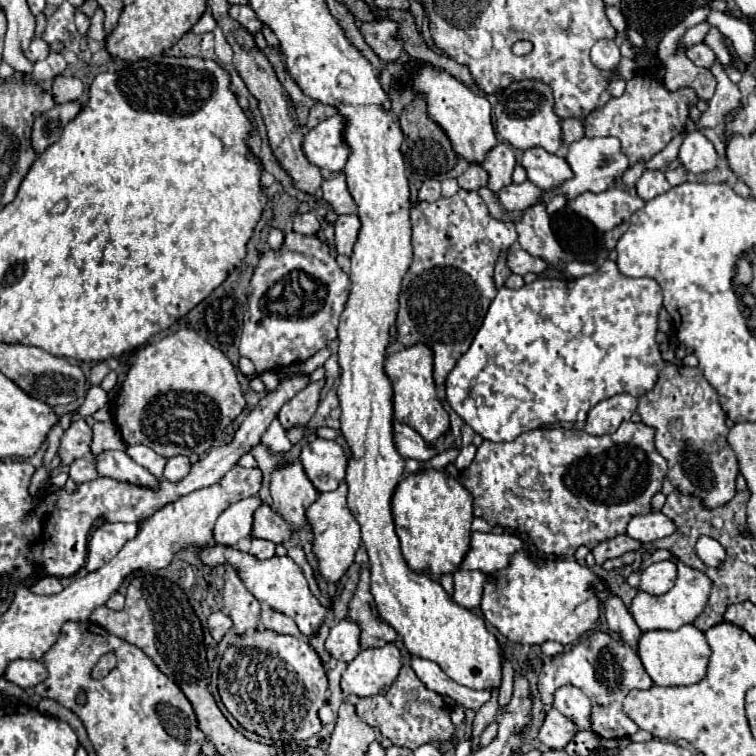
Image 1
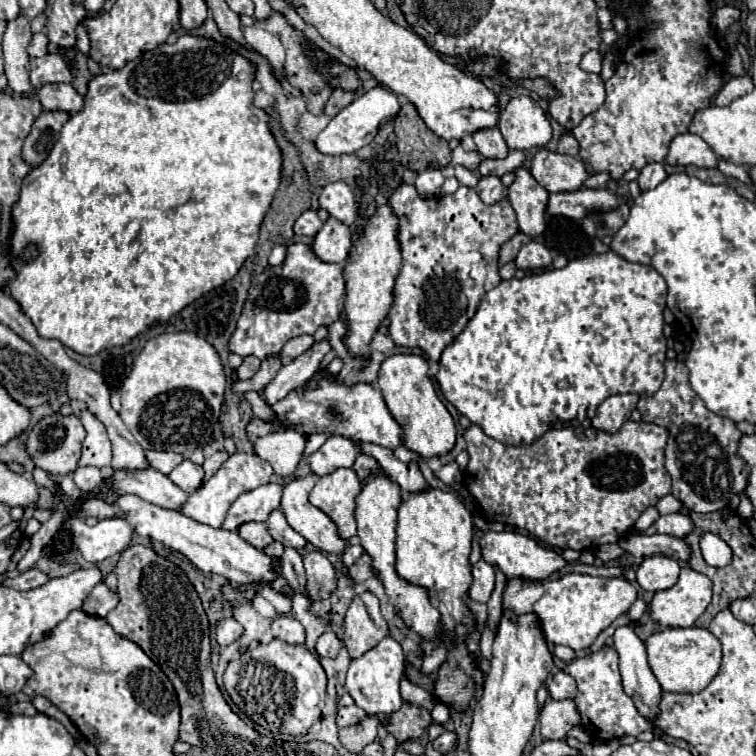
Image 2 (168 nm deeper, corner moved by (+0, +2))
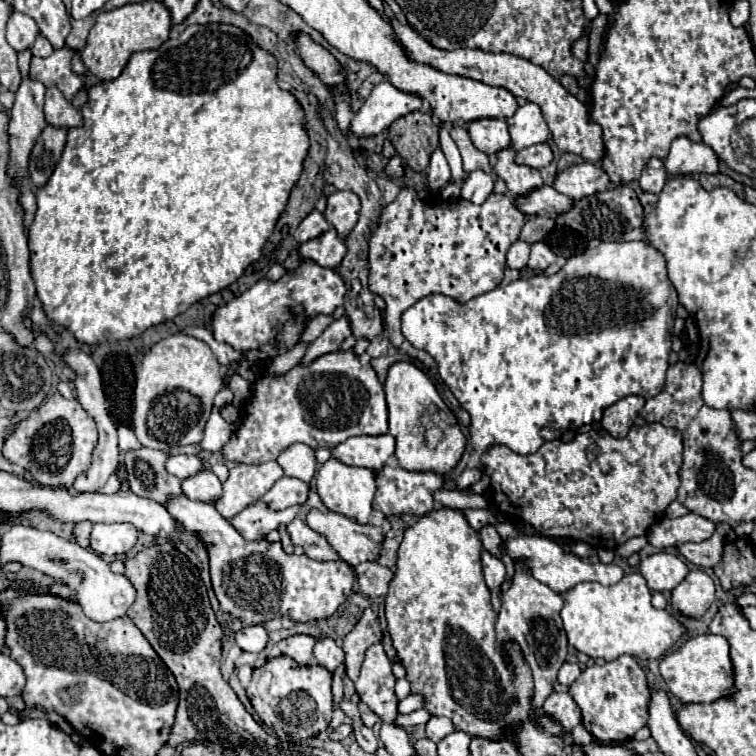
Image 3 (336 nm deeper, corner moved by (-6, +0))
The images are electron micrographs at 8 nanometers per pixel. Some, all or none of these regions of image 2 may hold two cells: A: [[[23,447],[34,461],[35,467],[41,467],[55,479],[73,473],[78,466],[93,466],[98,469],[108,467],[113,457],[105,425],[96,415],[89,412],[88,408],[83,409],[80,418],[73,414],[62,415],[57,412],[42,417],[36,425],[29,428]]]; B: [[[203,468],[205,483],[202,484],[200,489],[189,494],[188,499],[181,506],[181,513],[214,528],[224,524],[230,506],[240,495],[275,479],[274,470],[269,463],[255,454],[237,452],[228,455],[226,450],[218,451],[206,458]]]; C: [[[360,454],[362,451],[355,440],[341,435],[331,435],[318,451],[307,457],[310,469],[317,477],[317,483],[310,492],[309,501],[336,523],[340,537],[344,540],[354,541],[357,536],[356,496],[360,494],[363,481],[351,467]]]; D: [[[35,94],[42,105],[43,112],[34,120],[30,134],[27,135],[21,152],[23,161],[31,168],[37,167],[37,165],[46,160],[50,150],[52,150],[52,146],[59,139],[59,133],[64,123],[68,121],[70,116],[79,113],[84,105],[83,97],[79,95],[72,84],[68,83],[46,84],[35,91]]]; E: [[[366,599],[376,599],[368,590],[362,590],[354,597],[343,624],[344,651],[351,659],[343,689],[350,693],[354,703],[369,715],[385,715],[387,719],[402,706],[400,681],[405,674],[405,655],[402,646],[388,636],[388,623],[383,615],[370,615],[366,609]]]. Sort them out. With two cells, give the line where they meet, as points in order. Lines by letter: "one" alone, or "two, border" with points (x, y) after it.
A: two, border (79, 418), (85, 431), (77, 463), (79, 465)
B: two, border (230, 455), (218, 468), (205, 480)
C: two, border (350, 468), (340, 466), (317, 477)
D: two, border (43, 111), (61, 110), (70, 115)
E: two, border (387, 636), (384, 636), (359, 657), (351, 660)

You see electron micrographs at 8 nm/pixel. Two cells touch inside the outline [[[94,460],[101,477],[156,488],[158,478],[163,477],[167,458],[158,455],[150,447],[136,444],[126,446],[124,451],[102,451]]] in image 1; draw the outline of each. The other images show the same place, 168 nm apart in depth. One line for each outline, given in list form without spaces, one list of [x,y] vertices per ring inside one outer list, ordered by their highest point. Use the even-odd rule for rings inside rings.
[[[142,444],[126,446],[125,451],[134,462],[138,463],[138,465],[142,465],[142,467],[152,473],[154,477],[163,477],[163,469],[167,458],[158,455],[153,449],[145,447]]]
[[[107,450],[94,457],[95,467],[101,477],[111,477],[117,481],[125,481],[144,487],[156,488],[158,478],[138,465],[126,451]]]

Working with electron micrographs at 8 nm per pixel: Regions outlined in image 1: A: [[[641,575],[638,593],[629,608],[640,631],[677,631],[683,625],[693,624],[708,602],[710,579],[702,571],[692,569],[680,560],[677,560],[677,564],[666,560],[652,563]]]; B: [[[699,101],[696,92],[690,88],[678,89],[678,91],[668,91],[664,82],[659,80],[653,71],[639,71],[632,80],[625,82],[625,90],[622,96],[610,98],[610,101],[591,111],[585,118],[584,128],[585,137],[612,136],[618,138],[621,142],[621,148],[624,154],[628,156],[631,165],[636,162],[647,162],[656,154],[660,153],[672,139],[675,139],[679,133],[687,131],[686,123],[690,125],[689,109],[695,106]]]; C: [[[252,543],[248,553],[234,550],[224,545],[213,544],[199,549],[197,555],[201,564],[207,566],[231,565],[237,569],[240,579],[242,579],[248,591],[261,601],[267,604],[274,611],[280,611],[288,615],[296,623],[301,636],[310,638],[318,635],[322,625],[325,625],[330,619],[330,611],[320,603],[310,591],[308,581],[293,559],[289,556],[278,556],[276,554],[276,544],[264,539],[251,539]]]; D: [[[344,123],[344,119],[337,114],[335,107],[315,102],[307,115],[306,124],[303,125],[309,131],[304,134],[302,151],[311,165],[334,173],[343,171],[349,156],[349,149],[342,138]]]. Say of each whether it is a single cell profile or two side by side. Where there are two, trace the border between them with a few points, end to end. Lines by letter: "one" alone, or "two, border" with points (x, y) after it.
A: two, border (677, 564), (675, 582), (668, 590), (657, 595), (650, 594), (645, 590), (639, 590)
B: one
C: two, border (248, 554), (261, 559), (277, 554)
D: two, border (336, 114), (334, 113), (309, 129)

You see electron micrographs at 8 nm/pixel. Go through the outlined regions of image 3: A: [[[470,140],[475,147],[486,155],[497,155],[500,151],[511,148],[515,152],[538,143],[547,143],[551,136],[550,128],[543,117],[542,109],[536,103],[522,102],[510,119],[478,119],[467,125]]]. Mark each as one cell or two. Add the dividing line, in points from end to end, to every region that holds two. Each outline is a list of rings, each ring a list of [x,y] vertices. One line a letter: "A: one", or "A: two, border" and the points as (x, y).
A: two, border (507, 120), (509, 134), (511, 147)

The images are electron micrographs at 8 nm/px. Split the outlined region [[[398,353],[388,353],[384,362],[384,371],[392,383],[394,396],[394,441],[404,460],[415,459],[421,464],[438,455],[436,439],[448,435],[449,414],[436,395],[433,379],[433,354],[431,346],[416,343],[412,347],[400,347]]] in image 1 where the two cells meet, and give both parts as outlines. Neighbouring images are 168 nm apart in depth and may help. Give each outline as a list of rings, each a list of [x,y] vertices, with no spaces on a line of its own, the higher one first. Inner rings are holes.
[[[416,343],[412,347],[400,347],[398,353],[388,353],[384,362],[384,371],[392,383],[394,396],[394,420],[412,427],[430,446],[436,446],[440,435],[448,435],[449,414],[436,395],[436,384],[433,379],[433,354],[431,346]]]
[[[394,421],[394,441],[396,447],[400,452],[400,455],[404,457],[404,460],[415,459],[421,464],[432,459],[432,457],[438,455],[439,449],[436,446],[430,446],[424,438],[412,427],[404,425]]]

